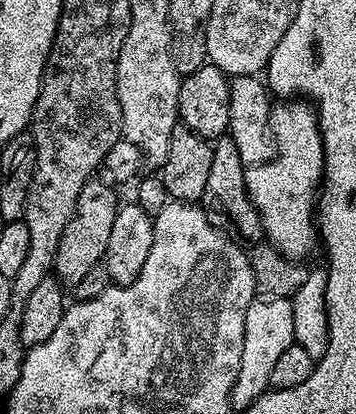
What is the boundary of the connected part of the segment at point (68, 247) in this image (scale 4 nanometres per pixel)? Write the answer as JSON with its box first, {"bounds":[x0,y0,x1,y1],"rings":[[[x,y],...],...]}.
{"bounds":[52,179,120,286],"rings":[[[98,179],[87,180],[84,190],[80,190],[80,198],[76,198],[74,213],[64,226],[64,234],[60,234],[60,246],[56,246],[52,272],[66,286],[80,282],[80,278],[84,278],[84,274],[88,274],[92,266],[103,263],[106,258],[108,237],[112,234],[112,222],[116,222],[120,199],[118,200],[117,194],[114,193],[113,183]]]}

